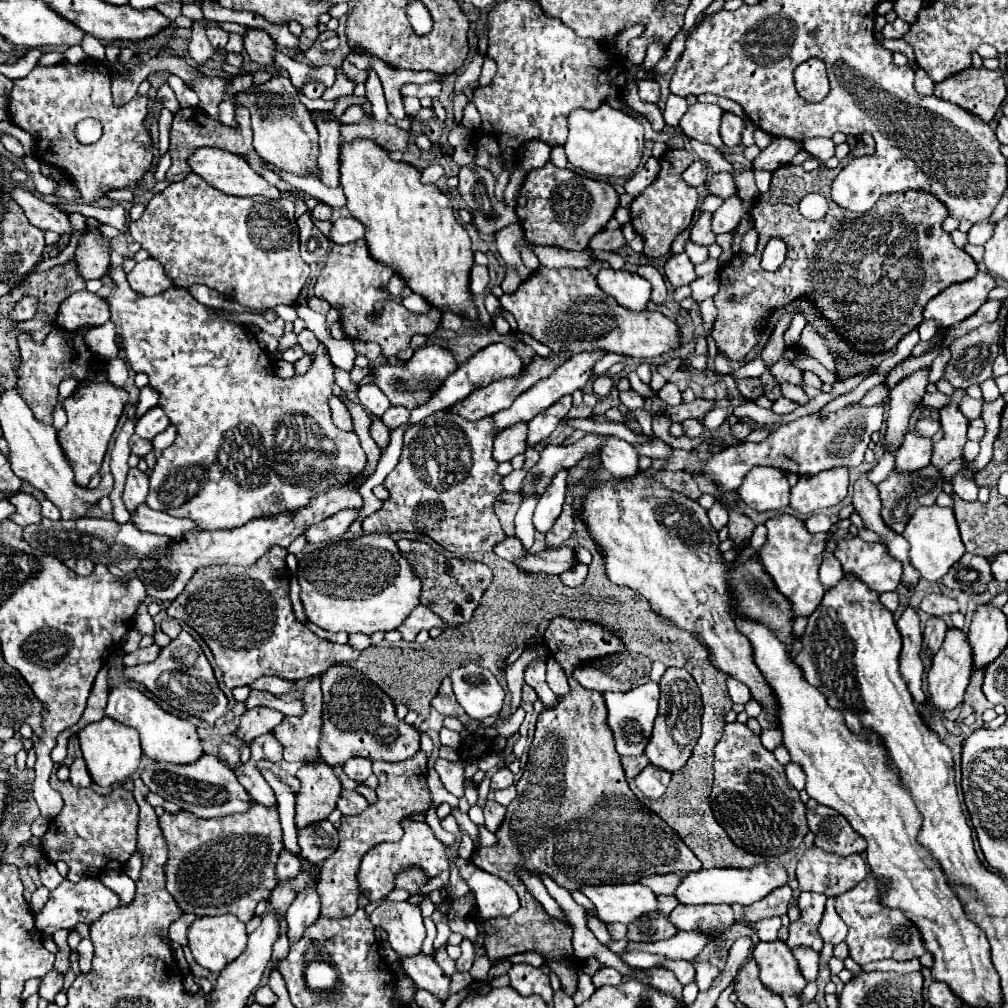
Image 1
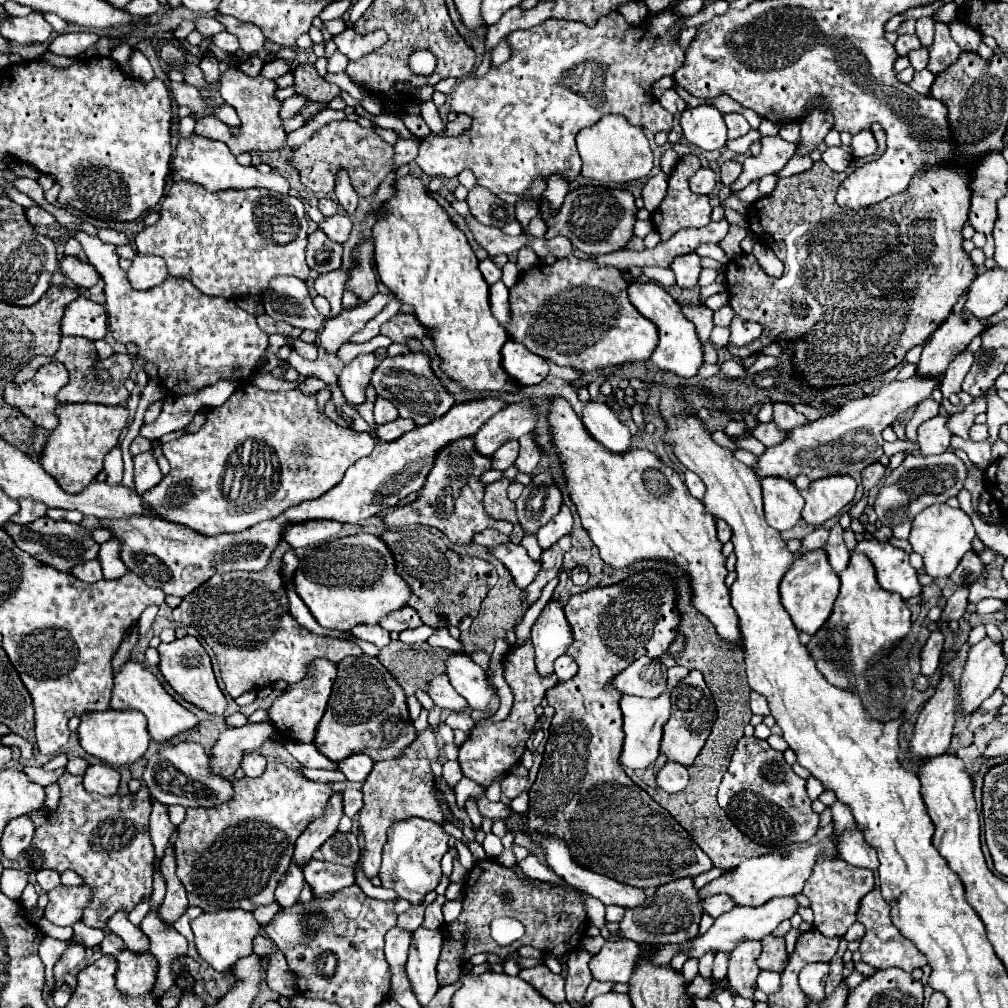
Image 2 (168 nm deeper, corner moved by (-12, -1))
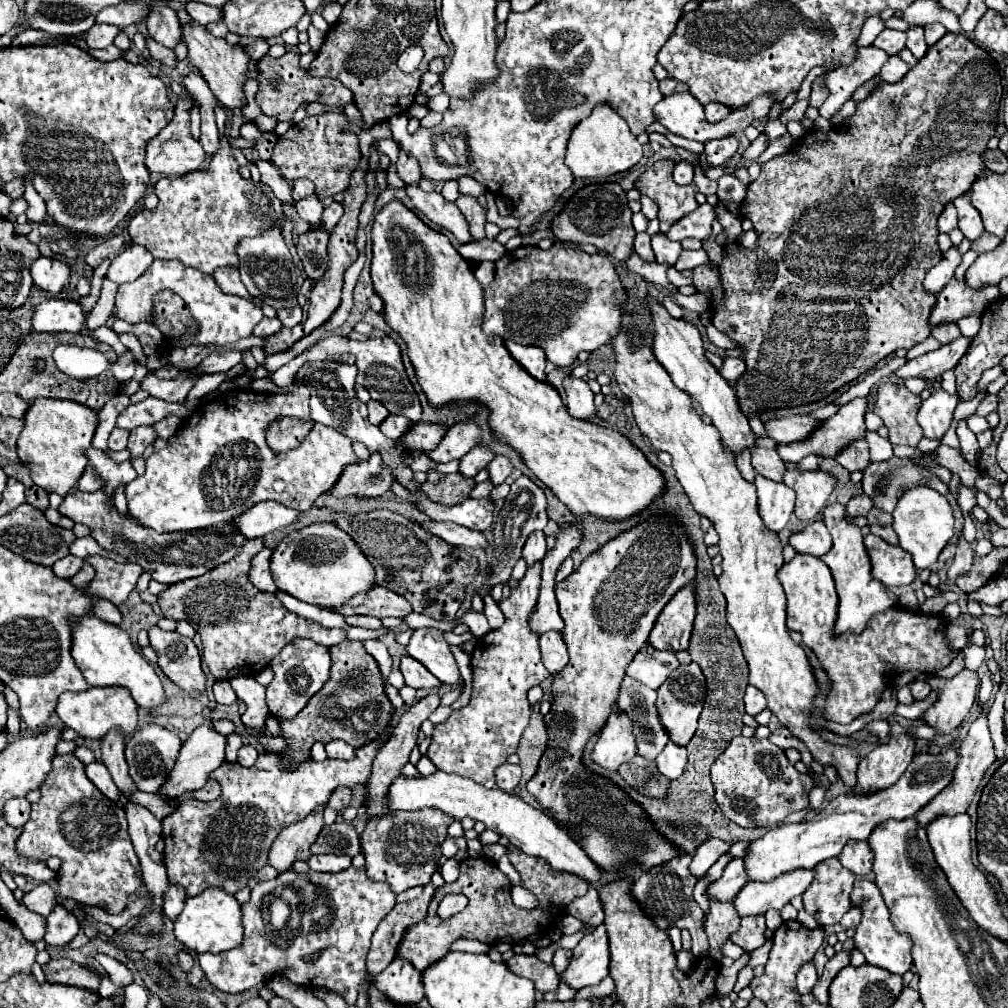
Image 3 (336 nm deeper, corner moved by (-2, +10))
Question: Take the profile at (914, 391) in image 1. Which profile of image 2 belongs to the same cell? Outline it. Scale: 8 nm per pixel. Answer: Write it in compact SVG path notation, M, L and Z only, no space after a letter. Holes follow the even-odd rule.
M969 312L951 314L925 344L921 360L917 364L919 378L935 378L943 380L947 364L965 350L965 346L981 334L985 328L985 320L977 320Z

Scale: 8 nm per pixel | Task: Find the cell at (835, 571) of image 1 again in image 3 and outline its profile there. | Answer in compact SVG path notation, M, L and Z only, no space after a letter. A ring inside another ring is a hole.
M817 519L811 525L807 525L803 531L795 533L789 539L789 545L797 553L807 553L807 555L821 557L831 549L831 537L829 537L829 531L827 531L825 523L821 519Z

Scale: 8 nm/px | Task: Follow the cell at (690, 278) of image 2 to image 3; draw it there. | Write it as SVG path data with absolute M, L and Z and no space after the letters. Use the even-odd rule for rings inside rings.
M663 233L653 235L653 237L651 237L651 245L653 245L653 251L655 251L655 255L657 255L657 263L675 265L675 261L679 259L679 253L683 251L681 243L669 241L669 237L665 237Z

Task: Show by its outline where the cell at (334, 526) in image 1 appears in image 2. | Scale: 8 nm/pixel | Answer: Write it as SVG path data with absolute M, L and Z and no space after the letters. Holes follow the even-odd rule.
M311 520L303 524L295 524L283 532L283 540L289 542L293 548L315 548L341 532L343 524L335 520Z

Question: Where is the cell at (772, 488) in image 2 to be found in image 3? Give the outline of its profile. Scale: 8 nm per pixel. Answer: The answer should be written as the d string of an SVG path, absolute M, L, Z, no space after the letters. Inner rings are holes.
M761 475L755 477L755 485L759 499L759 515L765 521L767 529L779 533L793 513L795 505L793 489L789 489L785 483L775 483Z

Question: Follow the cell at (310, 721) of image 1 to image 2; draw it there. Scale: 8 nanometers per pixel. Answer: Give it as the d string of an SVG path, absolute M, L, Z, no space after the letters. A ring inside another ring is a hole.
M319 658L319 660L315 660L315 664L309 666L307 676L301 682L291 684L287 688L287 692L283 692L279 698L275 698L275 702L269 708L269 720L275 724L275 728L283 740L313 744L315 728L319 726L319 720L323 718L323 712L327 708L327 700L329 700L333 682L335 682L335 674L337 674L337 666L333 662Z

